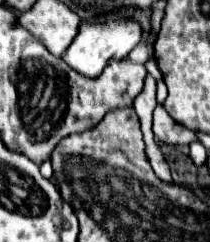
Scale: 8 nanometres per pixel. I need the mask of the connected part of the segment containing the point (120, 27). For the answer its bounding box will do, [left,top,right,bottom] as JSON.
[61,21,141,79]

